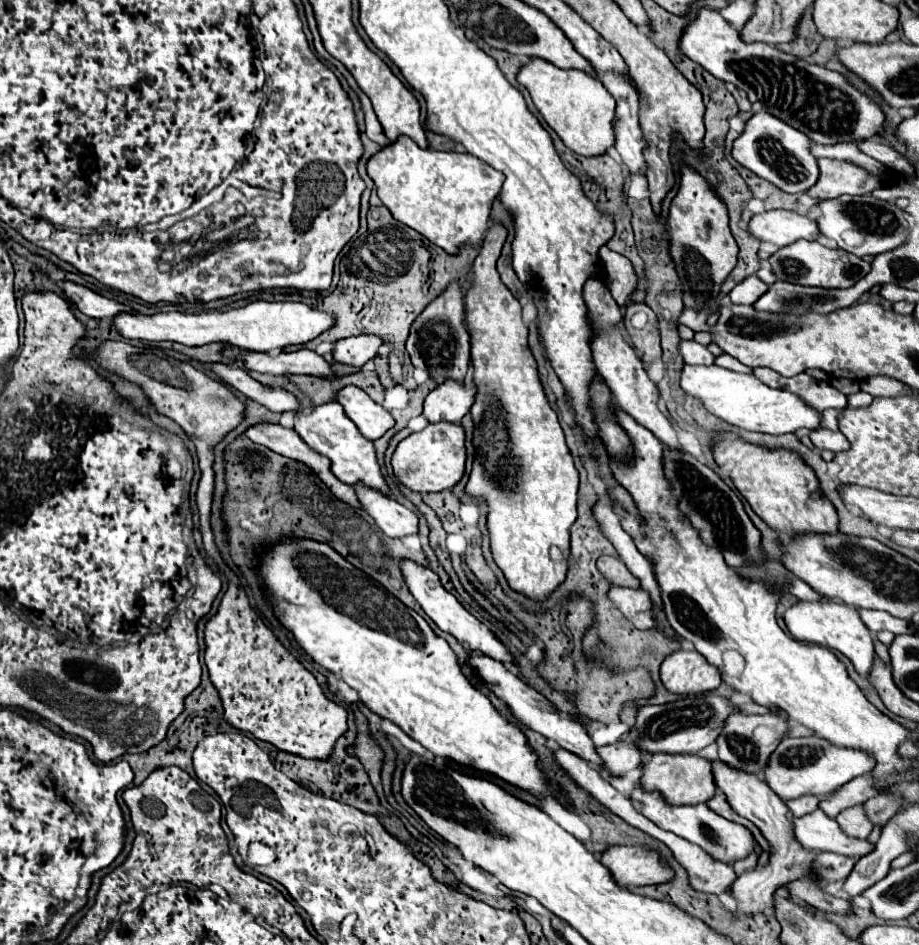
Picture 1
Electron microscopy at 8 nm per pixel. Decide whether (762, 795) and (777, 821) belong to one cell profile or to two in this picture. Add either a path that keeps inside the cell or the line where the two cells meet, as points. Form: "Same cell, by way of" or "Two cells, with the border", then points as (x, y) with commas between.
Same cell, by way of (776, 820)

